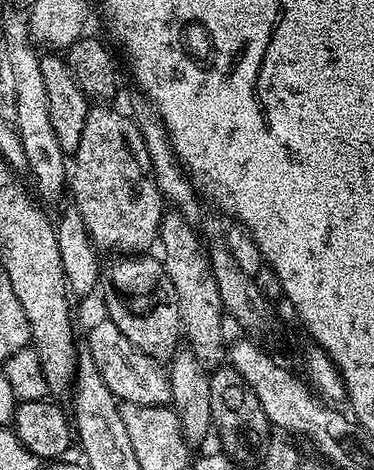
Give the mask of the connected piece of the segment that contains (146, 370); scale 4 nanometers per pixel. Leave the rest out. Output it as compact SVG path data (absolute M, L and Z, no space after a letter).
M101 318L89 330L86 352L94 358L94 366L98 366L98 374L102 374L102 382L110 386L117 401L142 406L171 405L172 387L161 361L150 358L145 352L134 347L130 338L126 338L126 334L122 334L122 330L118 330L118 326L114 326L112 320Z

